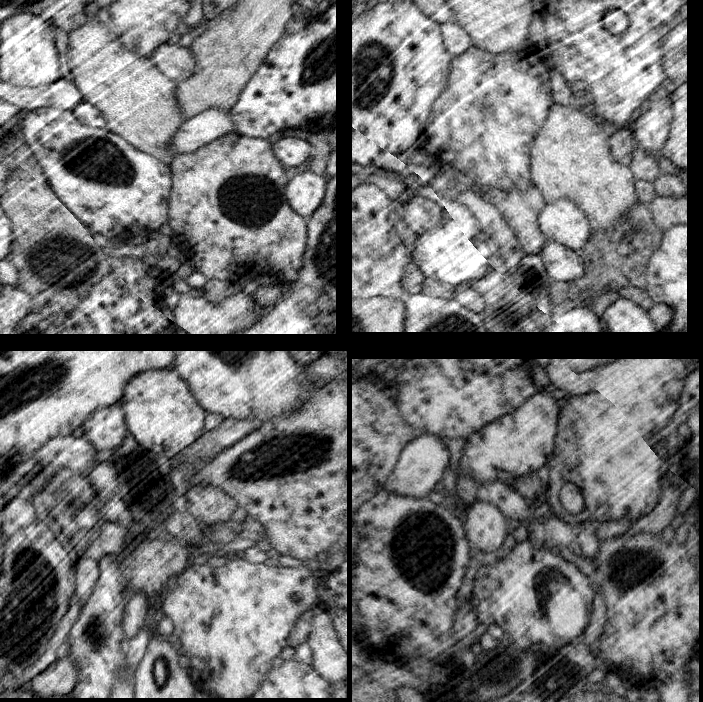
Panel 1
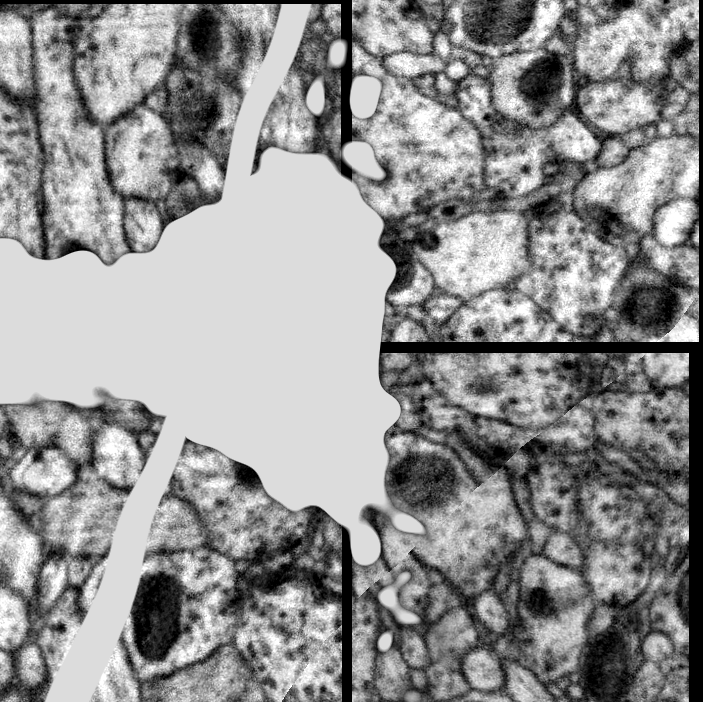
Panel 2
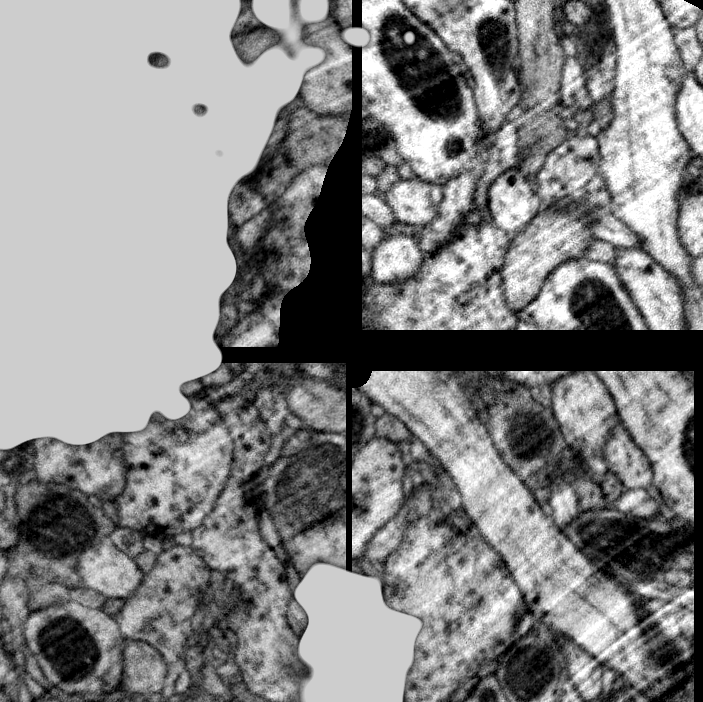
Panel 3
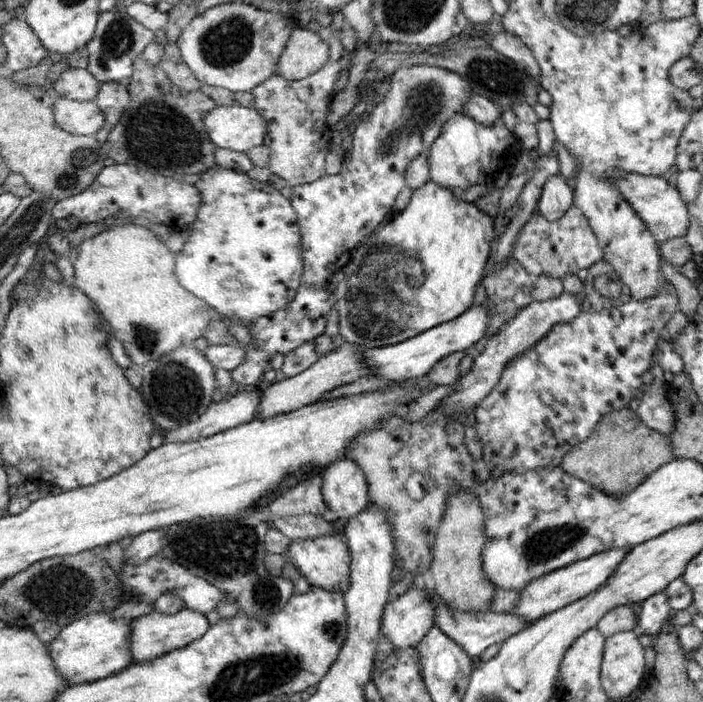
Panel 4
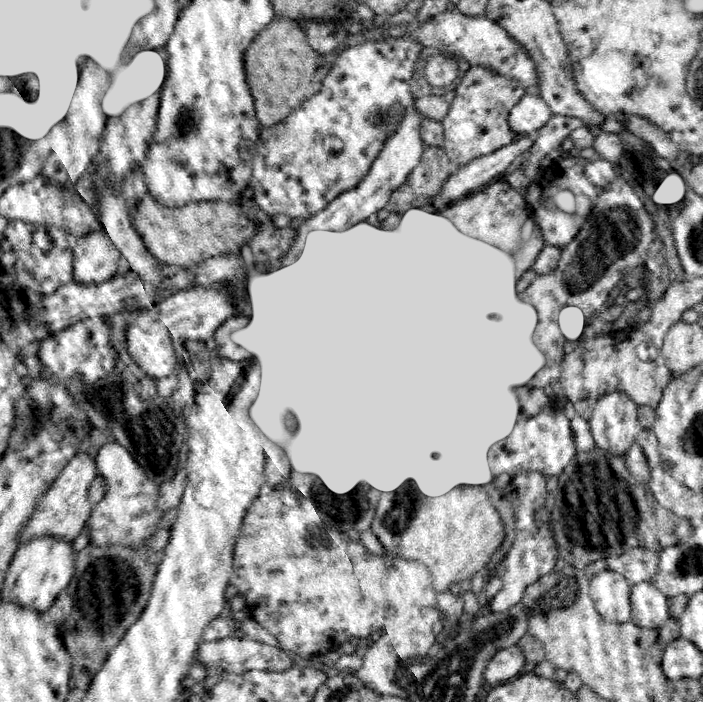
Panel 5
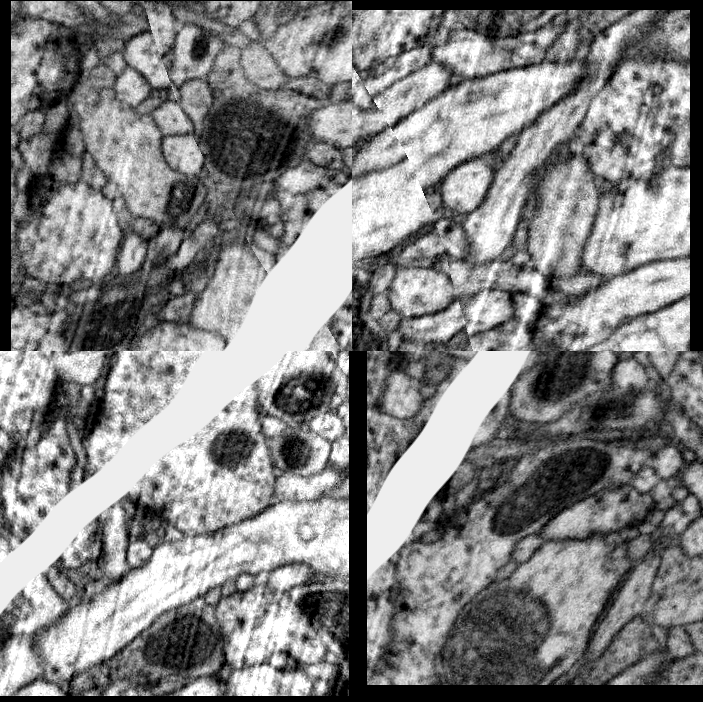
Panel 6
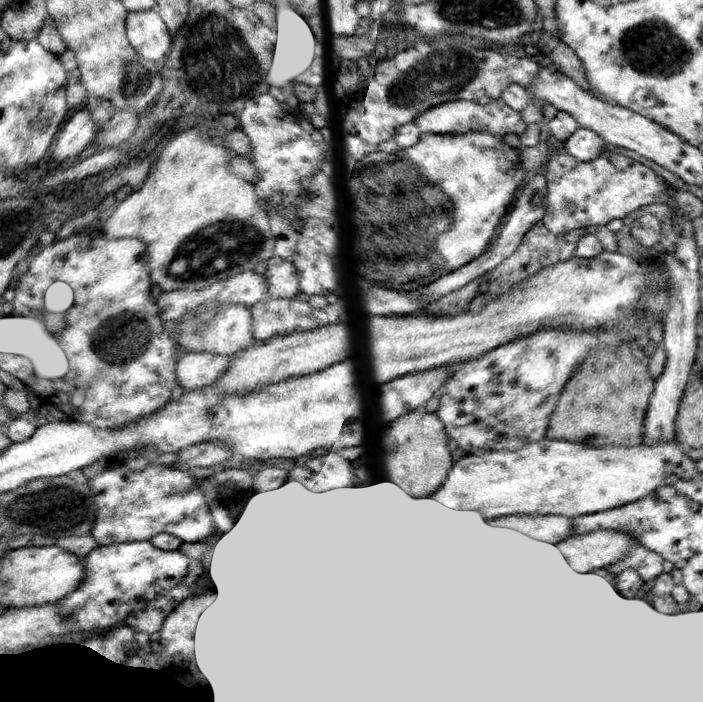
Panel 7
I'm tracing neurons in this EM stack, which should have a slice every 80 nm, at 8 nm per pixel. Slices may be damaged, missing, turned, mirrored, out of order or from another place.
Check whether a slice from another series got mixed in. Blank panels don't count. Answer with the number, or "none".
none

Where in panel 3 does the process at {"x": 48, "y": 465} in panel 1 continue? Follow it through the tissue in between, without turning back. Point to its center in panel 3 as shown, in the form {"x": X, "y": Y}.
{"x": 639, "y": 503}

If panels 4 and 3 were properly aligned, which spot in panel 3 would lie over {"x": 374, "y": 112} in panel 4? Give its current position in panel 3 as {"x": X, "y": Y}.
{"x": 239, "y": 639}

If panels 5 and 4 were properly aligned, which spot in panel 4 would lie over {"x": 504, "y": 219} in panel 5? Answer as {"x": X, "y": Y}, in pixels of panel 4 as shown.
{"x": 464, "y": 218}

